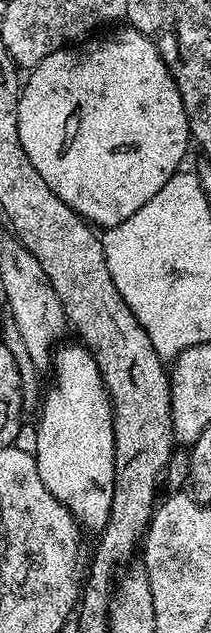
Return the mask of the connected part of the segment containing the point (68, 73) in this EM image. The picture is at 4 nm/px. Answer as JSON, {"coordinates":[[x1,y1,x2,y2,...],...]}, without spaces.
{"coordinates":[[132,27,124,28,110,37,101,37,98,41,85,39,47,55,47,59,28,70,29,77,27,73,19,99,19,143,23,143,23,151,27,151,27,159,31,159,31,167,35,167,39,175,43,175,47,187,51,187,51,191,55,191,55,195,59,195,59,199,63,199,67,207,71,207,94,227,118,225,123,223,123,219,131,219,131,215,135,215,135,211,139,211,139,207,143,207,147,199,153,198,155,191,159,191,159,187,163,187,163,183,167,183,167,179,171,179,171,175,175,175,184,166,181,164,185,161,189,145,191,149,187,111,183,111,183,99,167,63,163,63,155,43,151,43,147,35]]}

